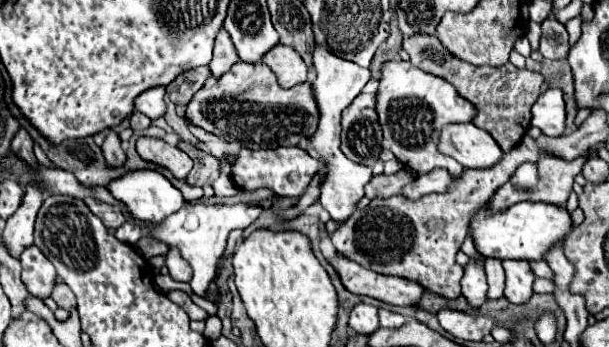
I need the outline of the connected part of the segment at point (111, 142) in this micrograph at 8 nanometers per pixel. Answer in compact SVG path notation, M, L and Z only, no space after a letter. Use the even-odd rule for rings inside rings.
M108 131L106 141L102 145L102 151L104 151L108 165L122 165L126 161L126 155L122 151L122 141L120 141L116 131Z

